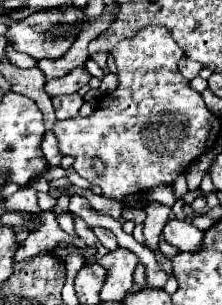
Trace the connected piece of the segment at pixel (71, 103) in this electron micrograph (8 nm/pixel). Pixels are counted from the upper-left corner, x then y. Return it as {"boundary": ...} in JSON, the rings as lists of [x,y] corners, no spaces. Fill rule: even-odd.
{"boundary":[[[72,93],[72,95],[54,97],[52,103],[54,103],[54,109],[56,109],[56,119],[64,121],[64,119],[70,119],[70,117],[78,115],[78,109],[82,107],[84,99],[78,93]]]}

